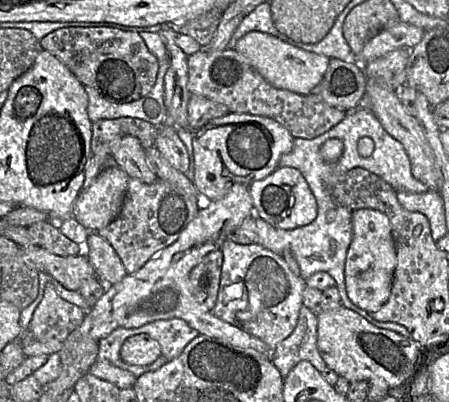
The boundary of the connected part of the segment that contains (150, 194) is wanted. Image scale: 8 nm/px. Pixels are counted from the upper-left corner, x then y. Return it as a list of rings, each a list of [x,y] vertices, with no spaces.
[[[129,177],[118,216],[96,232],[112,245],[127,274],[132,274],[162,249],[175,242],[198,211],[197,196],[186,193],[169,181],[157,179],[154,183],[147,184]]]

